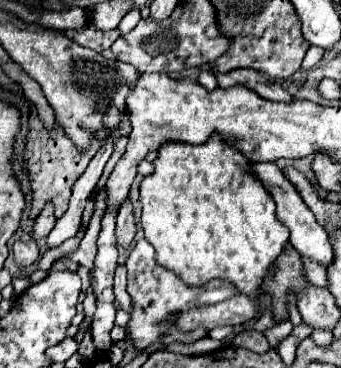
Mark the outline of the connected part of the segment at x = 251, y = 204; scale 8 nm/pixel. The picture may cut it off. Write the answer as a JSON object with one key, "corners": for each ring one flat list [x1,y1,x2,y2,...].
{"corners":[[216,134,206,144,202,144,202,146,192,146,192,144,182,144,182,142,162,144,160,150,158,150,158,160,154,160,154,174,146,176,142,180,140,202,142,202,142,230,144,230,146,240,156,250,156,262,160,266,164,266,166,270,172,270,176,276,180,276,180,280,184,280,184,284,190,284,190,286,202,286,202,284,218,278,218,280,226,280,226,282,234,284,240,294,244,294,248,298,256,298,260,294,260,290,262,290,264,278,272,272,272,266,274,266,276,258,284,252,284,248,288,244,290,232,288,232,288,228,282,222,278,222,278,218,276,218,276,204,274,204,272,196,266,192,266,188,250,172,250,164,246,160,246,156,242,156,236,148,228,146]]}

